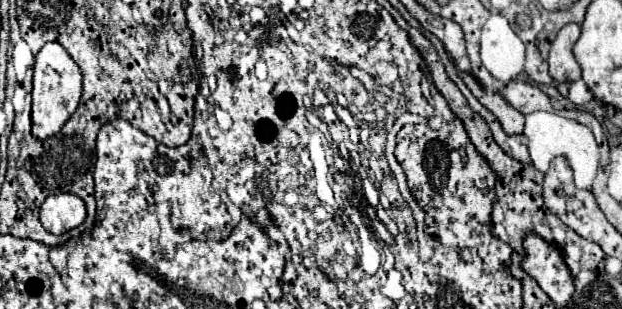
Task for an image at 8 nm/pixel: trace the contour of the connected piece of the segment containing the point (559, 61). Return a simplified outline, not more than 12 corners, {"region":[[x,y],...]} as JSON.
{"region":[[567,23],[549,51],[557,83],[581,79],[573,45],[581,27]]}

